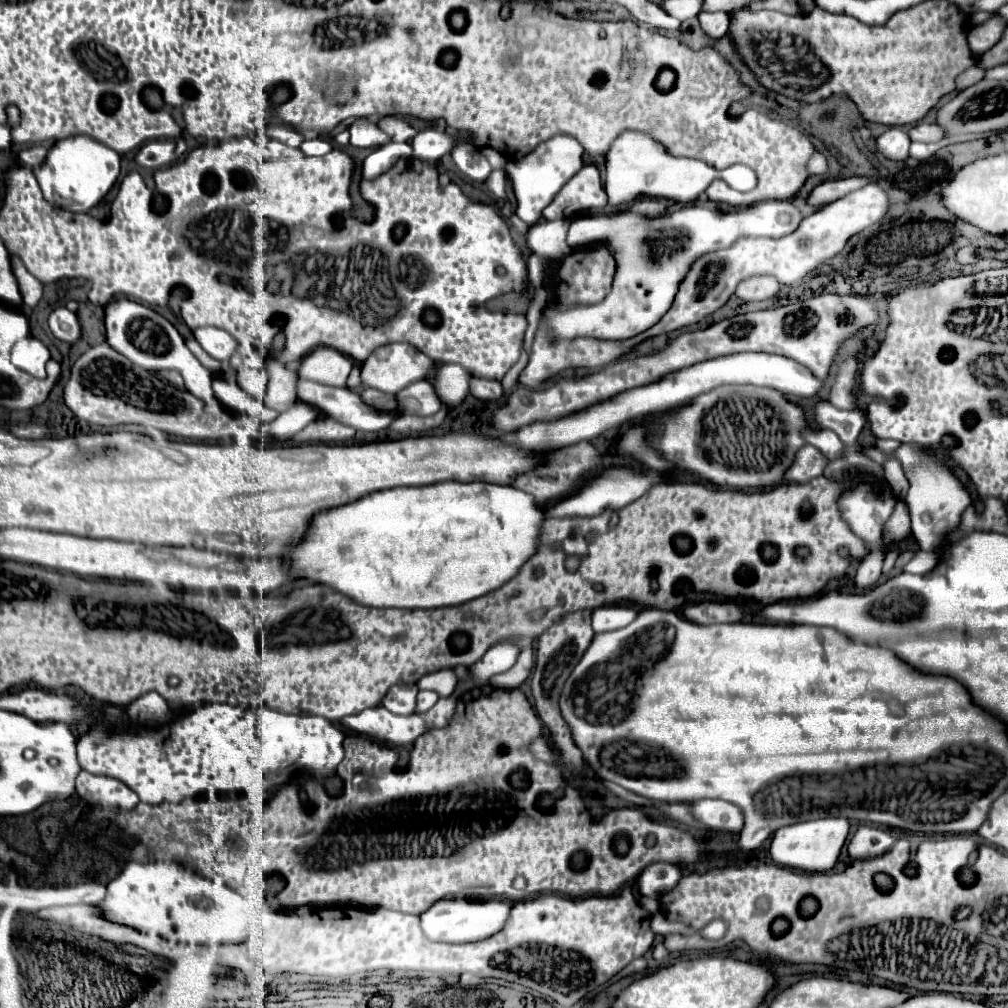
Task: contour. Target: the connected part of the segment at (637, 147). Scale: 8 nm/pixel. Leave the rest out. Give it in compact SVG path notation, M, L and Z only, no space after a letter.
M626 129L612 141L606 153L604 189L608 193L610 205L630 203L640 195L664 197L678 203L692 203L698 199L700 193L706 191L710 181L714 181L716 177L718 171L710 169L710 165L698 159L674 157L660 141L654 141L648 133Z

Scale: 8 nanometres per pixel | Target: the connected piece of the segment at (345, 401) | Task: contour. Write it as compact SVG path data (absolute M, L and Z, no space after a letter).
M298 379L298 399L324 411L328 417L342 421L360 431L380 431L392 421L392 413L382 413L360 401L358 393L346 387L328 387L314 381Z

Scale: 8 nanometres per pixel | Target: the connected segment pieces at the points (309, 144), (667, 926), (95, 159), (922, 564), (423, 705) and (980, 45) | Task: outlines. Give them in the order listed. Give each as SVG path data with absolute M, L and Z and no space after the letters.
M310 139L310 141L304 141L302 147L300 147L306 155L314 155L314 157L322 157L326 153L332 151L332 143L328 139Z
M656 913L650 921L650 927L656 935L666 935L666 933L690 933L690 929L682 923L670 923L664 919L662 913Z
M76 135L76 137L66 137L62 141L56 141L54 147L48 151L46 161L42 165L36 165L32 171L42 187L44 197L50 203L64 207L68 211L86 213L108 193L108 189L118 179L120 155L94 137Z
M916 551L916 555L904 567L904 571L916 573L916 575L926 575L938 565L938 559L940 559L940 553L936 553L936 551Z
M420 691L418 693L418 709L416 709L416 713L428 711L430 707L436 705L436 701L438 701L438 693L434 693L434 691Z
M996 15L988 23L972 27L968 31L968 47L970 47L970 51L974 55L978 55L978 53L984 53L986 49L990 49L990 45L994 45L994 41L998 41L998 33L1003 33L1006 26L1006 21L1000 15Z

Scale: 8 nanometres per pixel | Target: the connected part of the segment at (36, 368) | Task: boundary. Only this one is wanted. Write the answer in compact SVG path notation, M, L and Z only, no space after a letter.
M22 339L12 349L12 363L38 379L47 376L46 363L50 358L50 351L38 339Z

